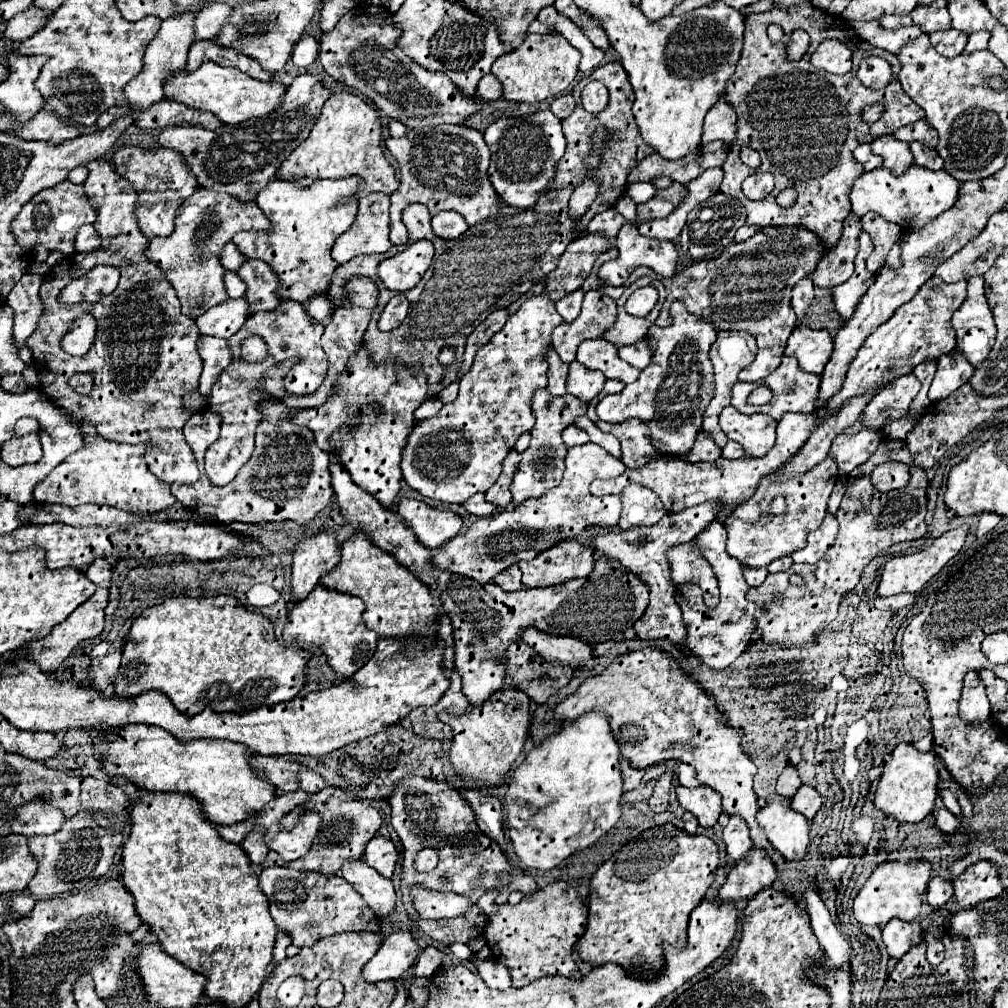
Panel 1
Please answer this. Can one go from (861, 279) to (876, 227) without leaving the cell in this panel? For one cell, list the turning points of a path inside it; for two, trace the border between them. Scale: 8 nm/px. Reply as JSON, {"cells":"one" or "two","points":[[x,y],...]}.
{"cells":"two","points":[[862,231],[869,234],[874,245],[873,252],[866,262],[866,270],[876,274]]}

